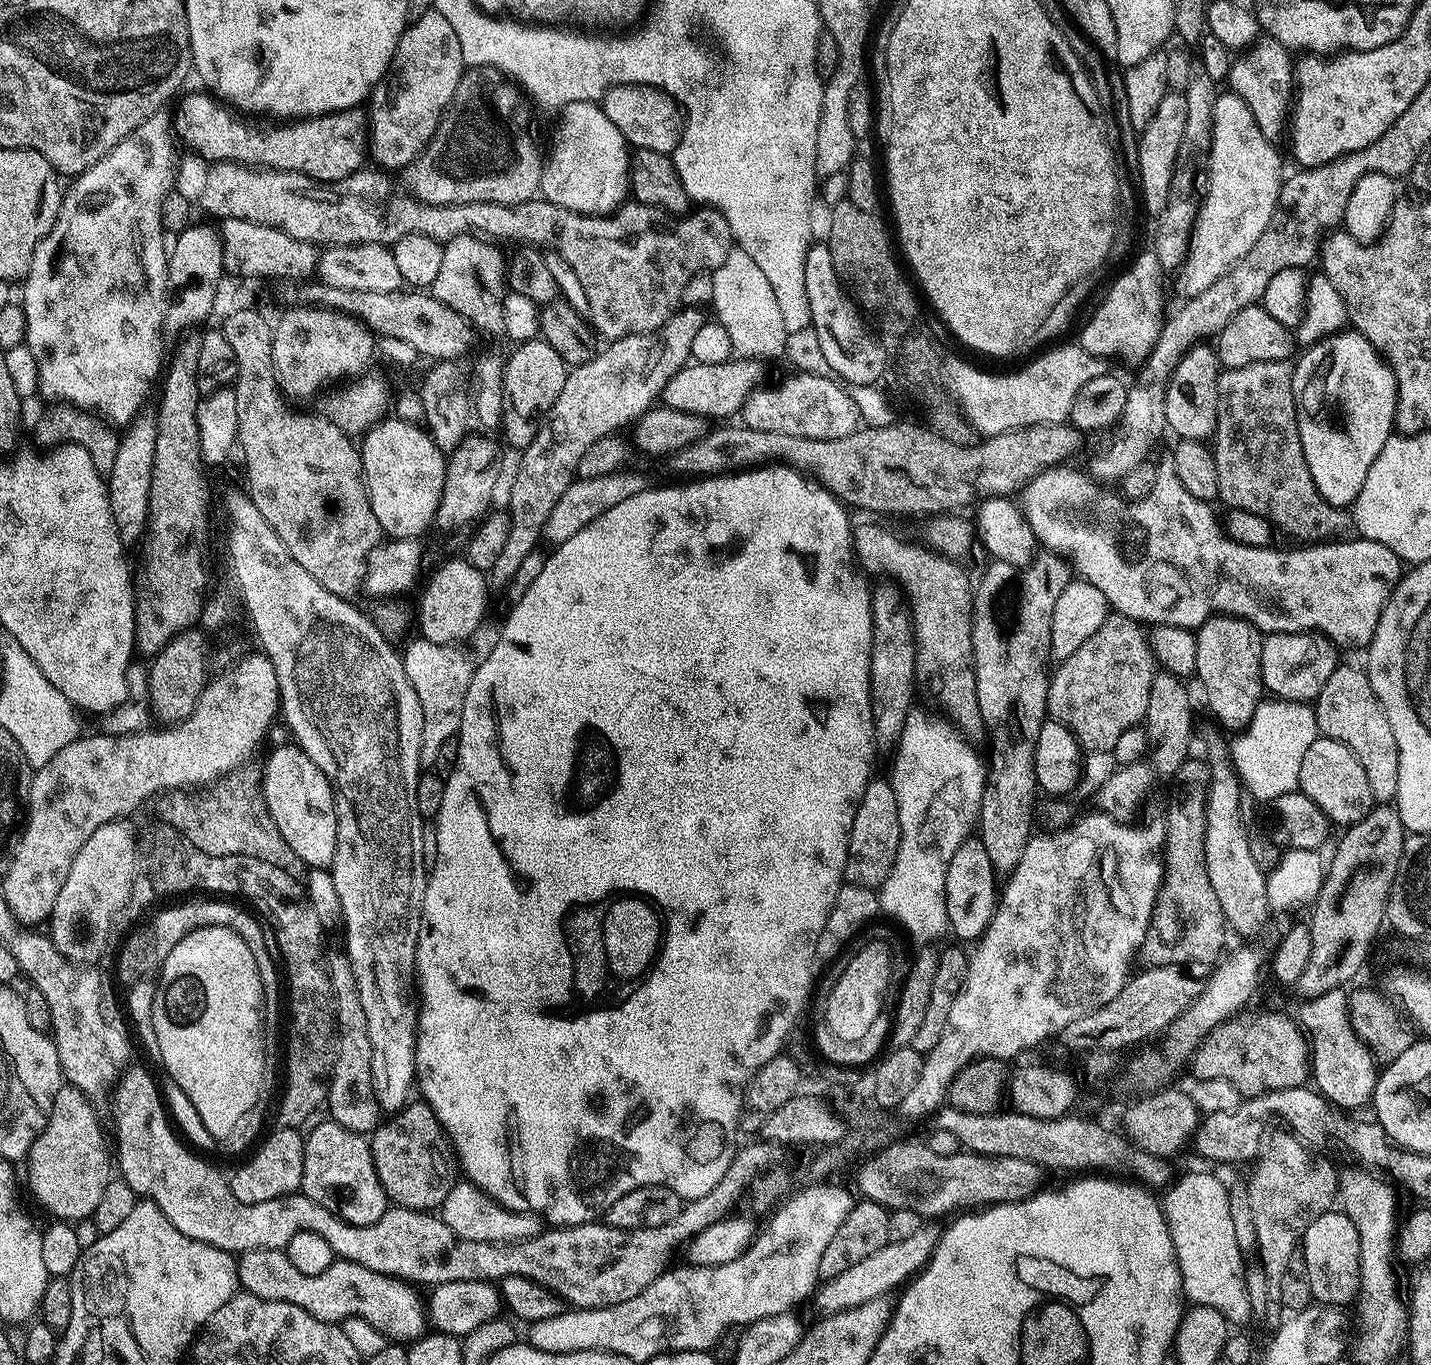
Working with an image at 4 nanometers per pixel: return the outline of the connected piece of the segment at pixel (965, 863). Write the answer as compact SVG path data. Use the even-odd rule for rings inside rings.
M978 838L964 839L954 850L946 870L946 914L951 935L960 940L979 941L992 921L992 914L998 907L997 873L992 871L990 858L986 858L986 846Z

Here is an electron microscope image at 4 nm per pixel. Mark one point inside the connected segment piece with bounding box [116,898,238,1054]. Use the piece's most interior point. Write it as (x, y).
(142, 957)

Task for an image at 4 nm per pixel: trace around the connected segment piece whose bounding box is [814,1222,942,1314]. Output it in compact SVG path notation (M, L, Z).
M924 1222L910 1238L888 1241L882 1250L870 1254L870 1258L862 1258L862 1262L854 1262L854 1266L850 1266L850 1270L845 1270L843 1274L838 1274L838 1278L823 1281L814 1293L814 1301L821 1308L821 1313L831 1314L862 1306L862 1302L870 1302L879 1296L887 1297L892 1294L888 1292L895 1293L901 1285L911 1281L932 1259L932 1252L936 1249L942 1231L941 1225L936 1224L939 1223Z

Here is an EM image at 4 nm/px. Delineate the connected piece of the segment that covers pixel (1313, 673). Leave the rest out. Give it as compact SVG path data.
M1313 631L1269 633L1263 639L1262 646L1260 669L1264 687L1271 695L1283 700L1313 701L1340 664L1337 645Z

